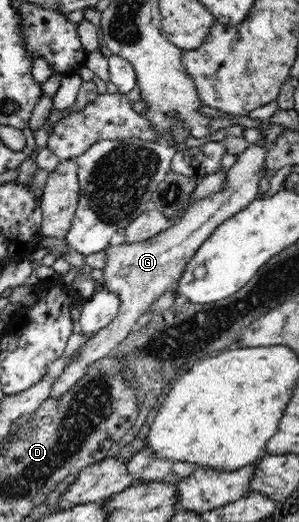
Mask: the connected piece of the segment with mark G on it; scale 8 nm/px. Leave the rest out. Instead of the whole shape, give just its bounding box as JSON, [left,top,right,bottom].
[49,124,283,400]

